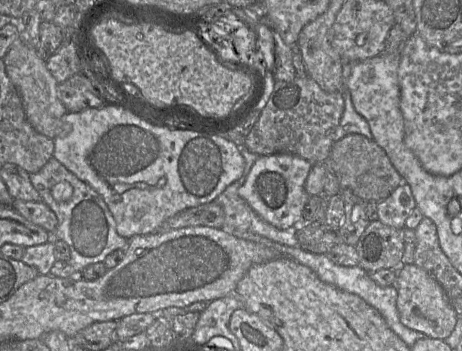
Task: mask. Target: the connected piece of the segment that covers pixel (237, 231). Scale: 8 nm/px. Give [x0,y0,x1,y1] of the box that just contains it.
[213,146,297,246]

